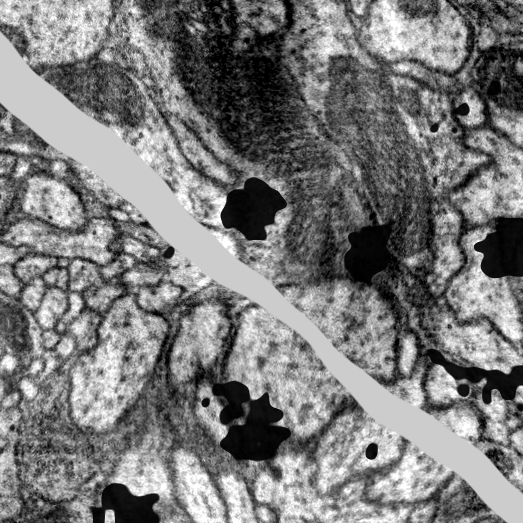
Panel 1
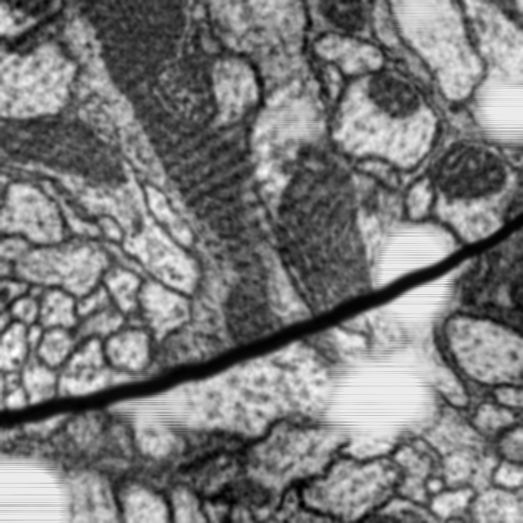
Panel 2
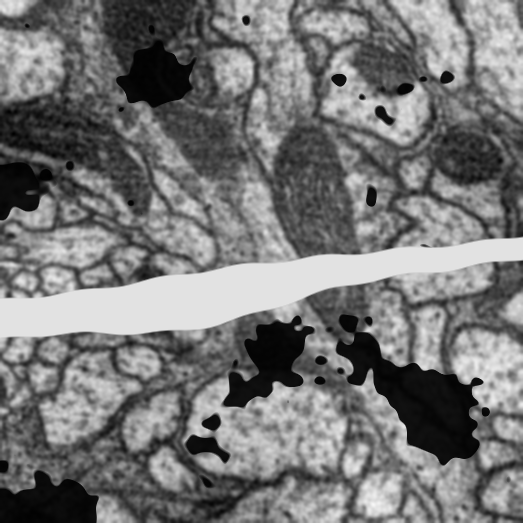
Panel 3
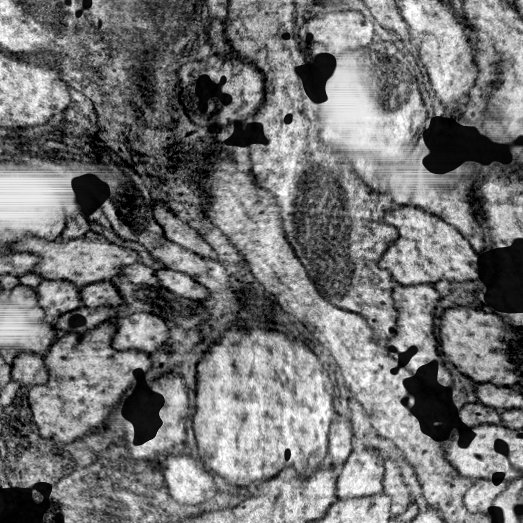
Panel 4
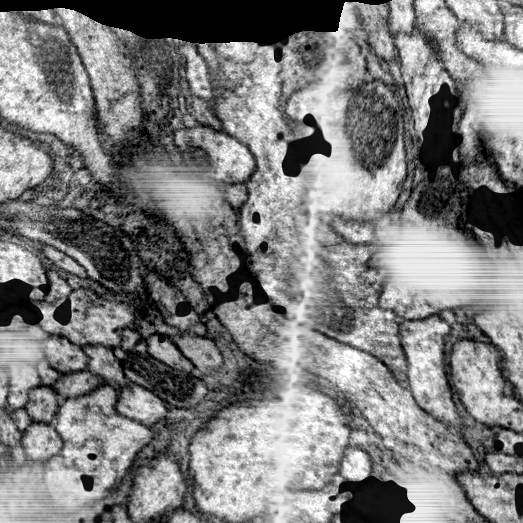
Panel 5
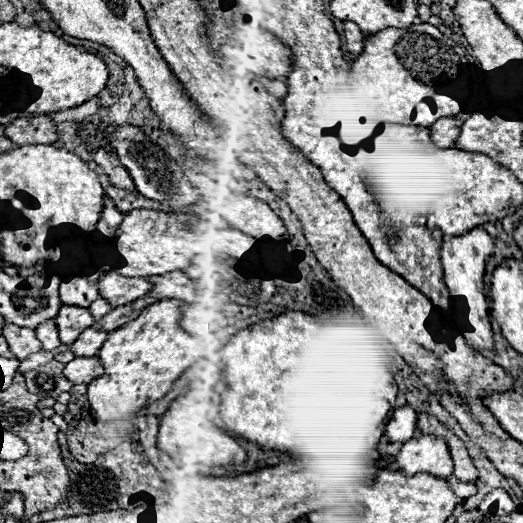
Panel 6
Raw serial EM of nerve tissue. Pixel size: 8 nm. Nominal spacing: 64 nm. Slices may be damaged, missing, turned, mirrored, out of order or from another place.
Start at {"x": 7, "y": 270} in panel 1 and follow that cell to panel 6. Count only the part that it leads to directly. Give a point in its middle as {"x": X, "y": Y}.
{"x": 23, "y": 344}

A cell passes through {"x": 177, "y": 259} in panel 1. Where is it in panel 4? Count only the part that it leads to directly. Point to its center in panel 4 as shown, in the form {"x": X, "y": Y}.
{"x": 178, "y": 282}

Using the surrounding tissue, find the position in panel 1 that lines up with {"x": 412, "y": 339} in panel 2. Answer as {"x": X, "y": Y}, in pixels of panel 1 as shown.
{"x": 471, "y": 263}

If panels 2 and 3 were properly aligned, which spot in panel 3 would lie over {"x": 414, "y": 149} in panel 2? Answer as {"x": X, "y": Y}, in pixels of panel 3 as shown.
{"x": 409, "y": 127}

